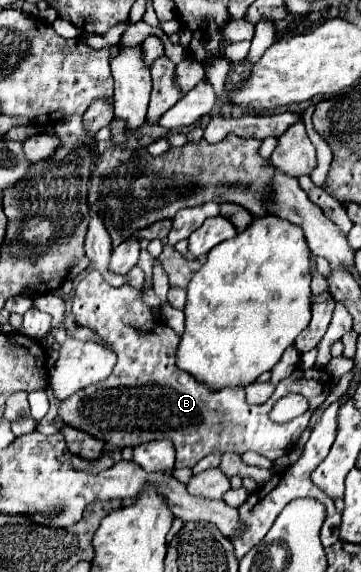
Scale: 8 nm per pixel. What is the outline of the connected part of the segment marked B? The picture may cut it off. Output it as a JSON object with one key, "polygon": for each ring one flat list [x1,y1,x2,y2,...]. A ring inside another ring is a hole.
{"polygon":[[90,270,74,286,72,314,80,326,98,332,100,338,112,344,118,362,106,380,62,400,62,420,116,448,168,438,176,448,176,468,192,468,214,450,238,454,254,450,270,460,288,454,306,430,312,412,328,398,334,386,332,376,324,368,312,366,308,370,296,368,264,404,248,404,242,386,210,390,176,366,180,336,160,316,150,314,150,306,142,304,140,292,130,286,114,288,96,270],[290,392,306,396,310,404,306,414,286,424,272,422,268,418,270,408]]}

